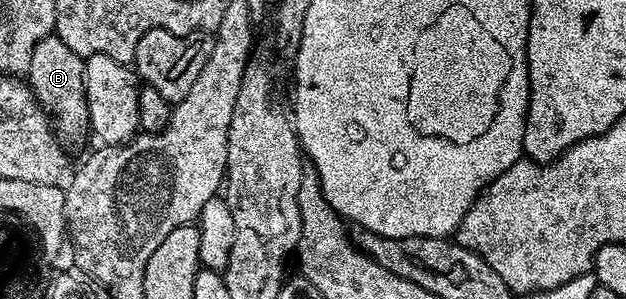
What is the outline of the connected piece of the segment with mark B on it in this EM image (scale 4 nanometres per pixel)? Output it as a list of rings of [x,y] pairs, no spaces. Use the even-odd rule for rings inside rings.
[[[51,34],[36,42],[36,50],[32,50],[32,62],[25,75],[40,106],[56,121],[59,137],[87,135],[90,119],[84,90],[83,57],[68,50],[68,46],[64,46],[64,42],[57,34]]]

